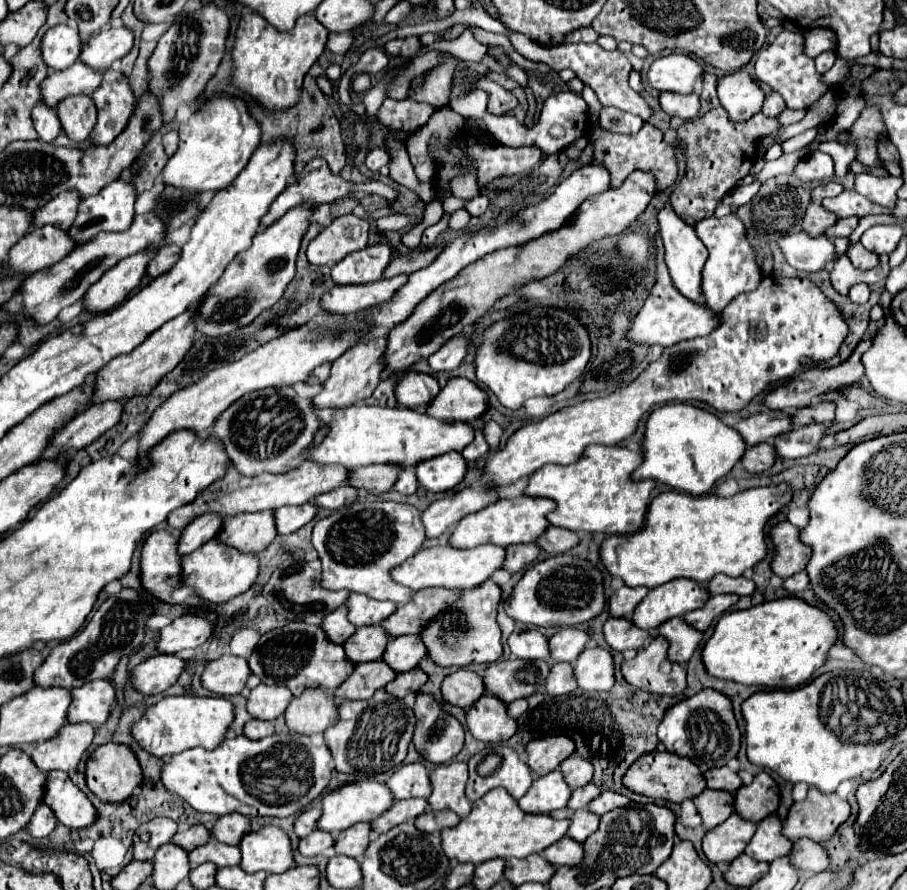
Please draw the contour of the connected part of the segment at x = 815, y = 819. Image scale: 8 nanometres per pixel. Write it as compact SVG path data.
M816 787L808 791L808 797L790 807L784 821L784 835L792 841L810 837L814 841L828 841L840 823L850 817L852 809L848 801L840 799L836 793L824 795Z

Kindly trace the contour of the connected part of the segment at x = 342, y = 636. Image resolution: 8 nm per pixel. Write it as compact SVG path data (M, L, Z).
M342 605L340 609L328 613L324 617L322 629L324 629L324 633L328 633L330 641L340 643L340 645L342 645L342 641L346 641L356 631L356 627L348 621L348 607L346 605Z

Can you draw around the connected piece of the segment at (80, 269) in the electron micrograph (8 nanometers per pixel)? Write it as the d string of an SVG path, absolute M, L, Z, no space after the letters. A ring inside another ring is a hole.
M152 213L136 215L130 229L120 231L120 233L98 233L92 241L88 241L84 245L76 245L76 249L72 249L72 253L68 257L64 257L62 261L58 261L56 265L28 275L26 281L22 283L20 291L4 305L4 309L10 313L24 313L24 315L36 319L40 325L50 323L52 319L56 319L56 315L64 307L68 307L68 305L76 303L80 297L84 297L88 287L94 285L104 275L104 271L114 267L120 259L134 255L138 251L144 251L150 245L160 243L162 239L164 239L164 221L162 219L158 219Z

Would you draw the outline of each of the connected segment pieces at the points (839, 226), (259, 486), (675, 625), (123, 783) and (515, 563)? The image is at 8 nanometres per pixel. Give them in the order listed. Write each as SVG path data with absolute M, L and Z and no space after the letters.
M860 217L838 219L838 223L836 223L832 229L828 229L826 237L848 237L848 235L852 235L852 231L858 227L858 221L860 221Z
M304 461L304 465L290 469L286 473L280 473L280 475L264 473L264 475L256 475L256 477L242 477L234 467L230 467L226 477L212 483L208 489L204 489L204 493L200 493L196 497L196 501L172 511L168 517L168 525L172 529L184 529L194 517L198 517L200 513L206 513L206 511L216 511L222 517L232 517L242 511L264 511L264 509L278 509L284 505L302 505L302 503L312 501L312 497L316 497L316 495L328 493L328 491L348 483L348 477L350 477L350 471L338 463L322 465L322 463L314 463L314 461Z
M674 617L672 621L660 625L658 635L668 637L670 641L668 657L674 663L688 663L702 641L702 631L688 625L682 617Z
M100 745L86 767L86 783L104 801L126 801L142 785L142 767L128 745Z
M528 543L528 545L512 545L506 547L506 561L504 561L504 569L508 569L510 573L520 571L528 565L532 565L536 561L536 557L540 555L540 547L536 543Z

